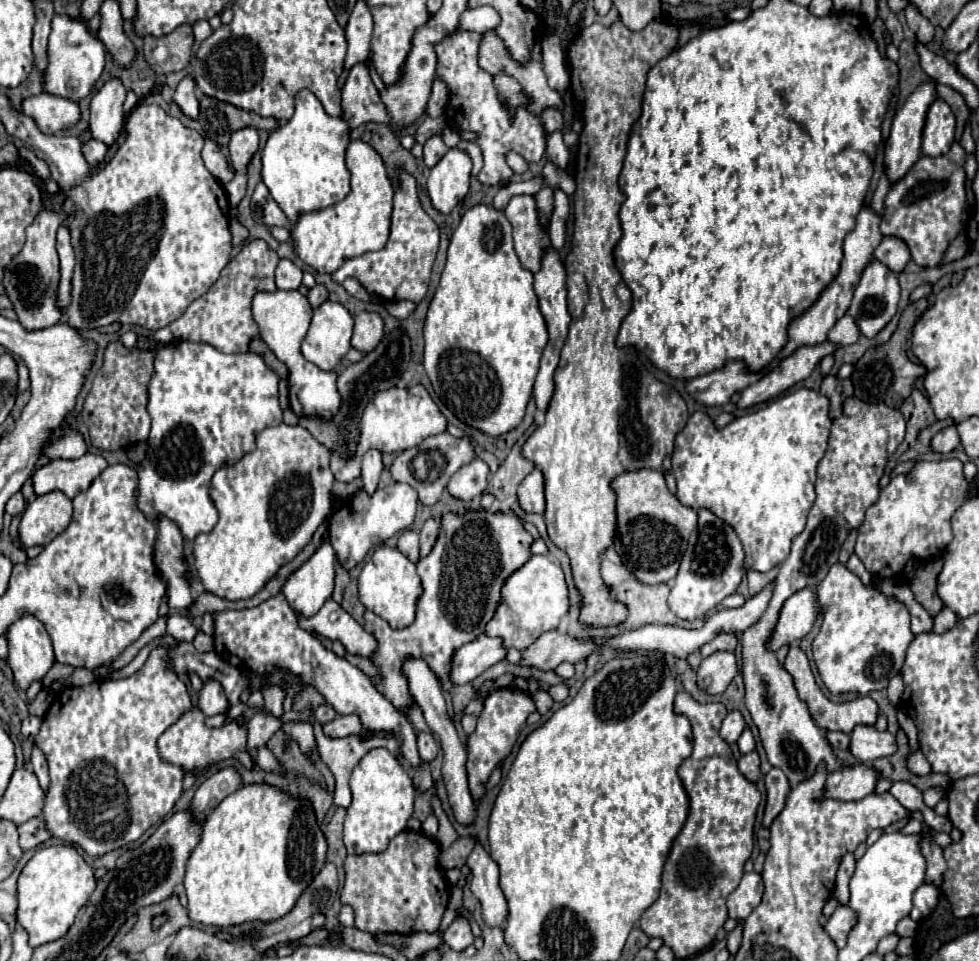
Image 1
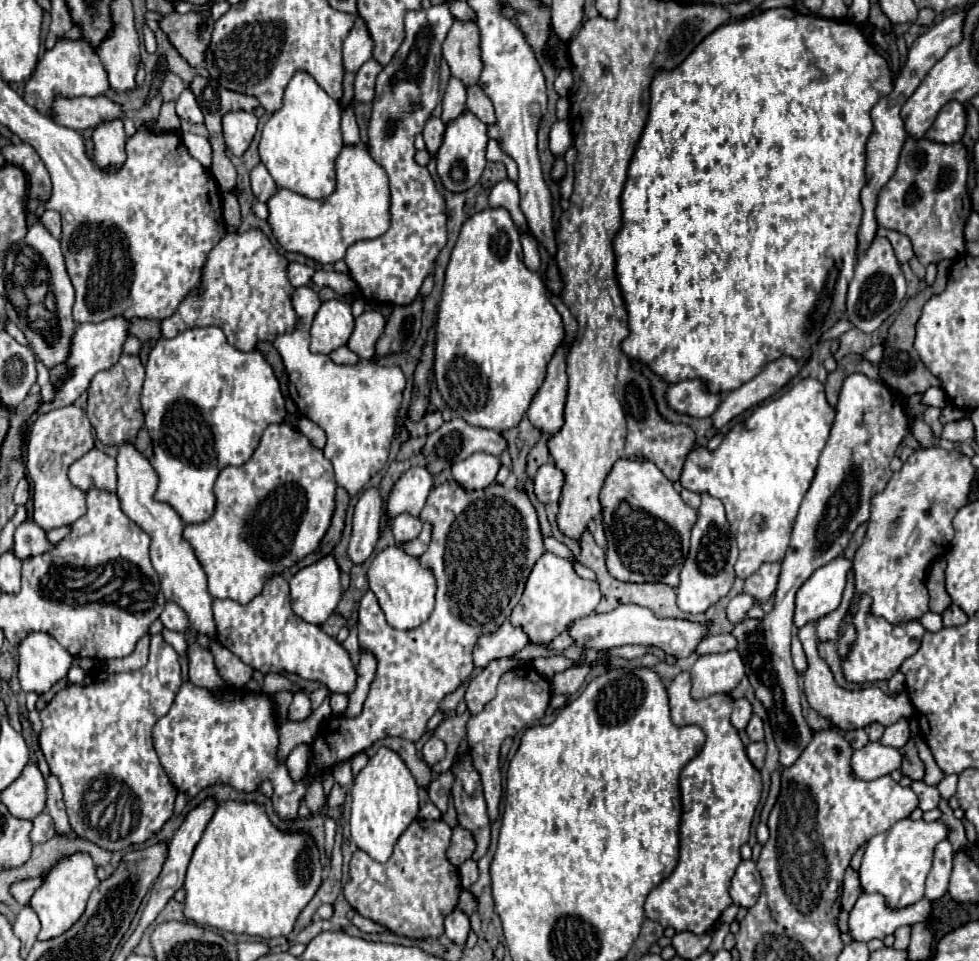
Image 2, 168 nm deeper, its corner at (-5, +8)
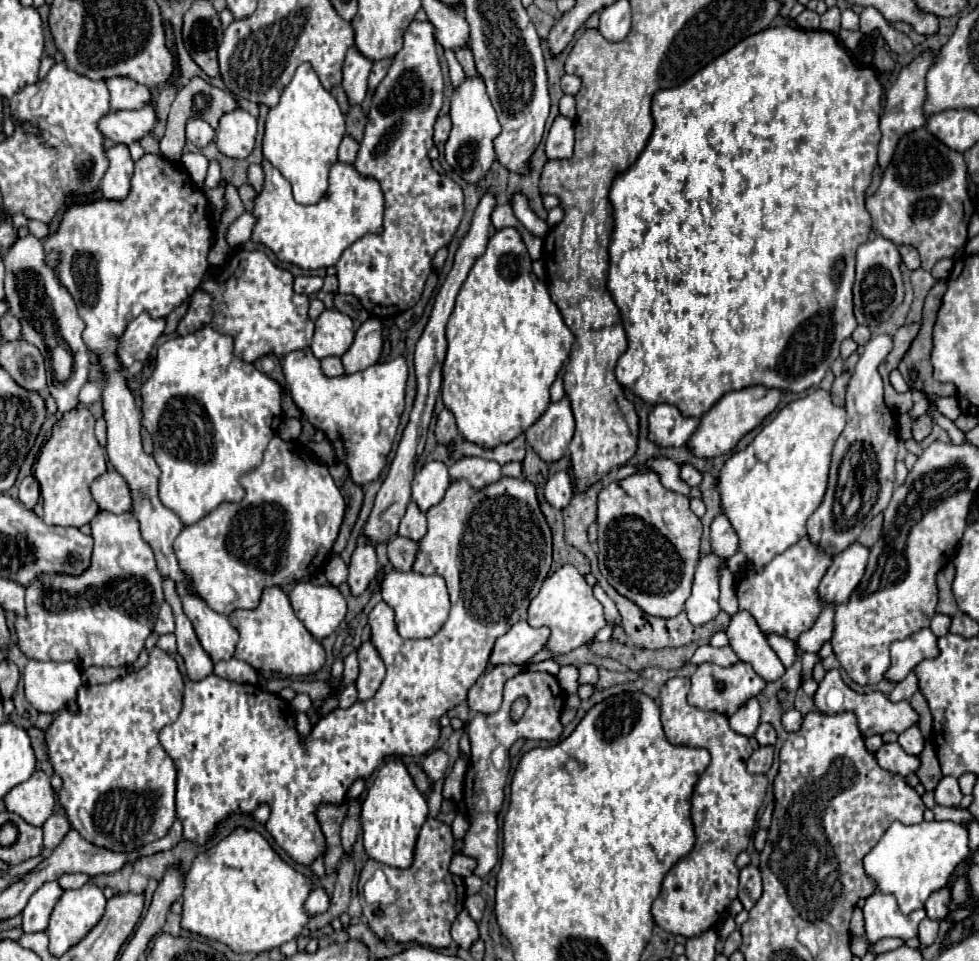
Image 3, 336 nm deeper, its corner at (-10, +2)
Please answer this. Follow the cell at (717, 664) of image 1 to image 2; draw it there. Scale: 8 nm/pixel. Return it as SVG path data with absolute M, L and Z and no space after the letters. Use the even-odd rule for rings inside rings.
M737 650L699 656L691 668L691 696L703 700L713 694L729 694L743 676L745 666Z

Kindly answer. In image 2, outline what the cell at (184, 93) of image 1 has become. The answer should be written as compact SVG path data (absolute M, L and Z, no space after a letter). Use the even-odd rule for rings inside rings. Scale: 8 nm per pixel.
M187 88L183 90L183 94L177 98L177 114L181 120L189 120L193 124L201 124L203 122L203 112L195 102L193 92Z

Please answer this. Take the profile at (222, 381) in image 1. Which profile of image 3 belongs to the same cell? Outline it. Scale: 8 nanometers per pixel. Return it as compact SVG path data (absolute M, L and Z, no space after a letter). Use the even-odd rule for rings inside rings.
M202 328L188 336L174 336L158 346L156 366L142 390L142 424L154 440L154 460L160 468L158 496L166 508L186 524L200 522L224 500L244 498L240 478L258 468L262 454L282 422L280 386L234 354L232 338L212 328Z

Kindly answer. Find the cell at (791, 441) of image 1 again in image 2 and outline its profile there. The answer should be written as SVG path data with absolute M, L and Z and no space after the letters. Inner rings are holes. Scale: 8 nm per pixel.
M805 378L783 396L757 406L743 424L729 430L715 452L707 448L689 452L681 486L699 494L709 492L723 502L731 534L739 546L737 578L745 580L761 564L783 560L801 500L811 486L833 420L835 408L829 406L823 384Z

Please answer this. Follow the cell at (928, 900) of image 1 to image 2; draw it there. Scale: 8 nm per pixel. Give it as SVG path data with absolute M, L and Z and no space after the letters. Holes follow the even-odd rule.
M863 892L855 904L855 908L851 910L849 914L849 934L859 940L859 942L869 942L873 938L879 938L883 940L885 936L893 934L899 926L911 926L911 924L917 924L917 922L925 922L929 918L929 912L931 912L931 904L923 898L911 906L905 906L905 908L889 908L885 898L881 894L867 894Z

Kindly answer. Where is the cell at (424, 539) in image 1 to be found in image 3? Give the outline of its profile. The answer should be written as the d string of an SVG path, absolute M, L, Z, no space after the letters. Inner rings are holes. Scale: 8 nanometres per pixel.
M396 536L388 544L388 558L390 558L392 566L396 570L402 570L402 572L410 572L412 570L416 552L418 552L418 544L414 540L408 540L408 538Z

